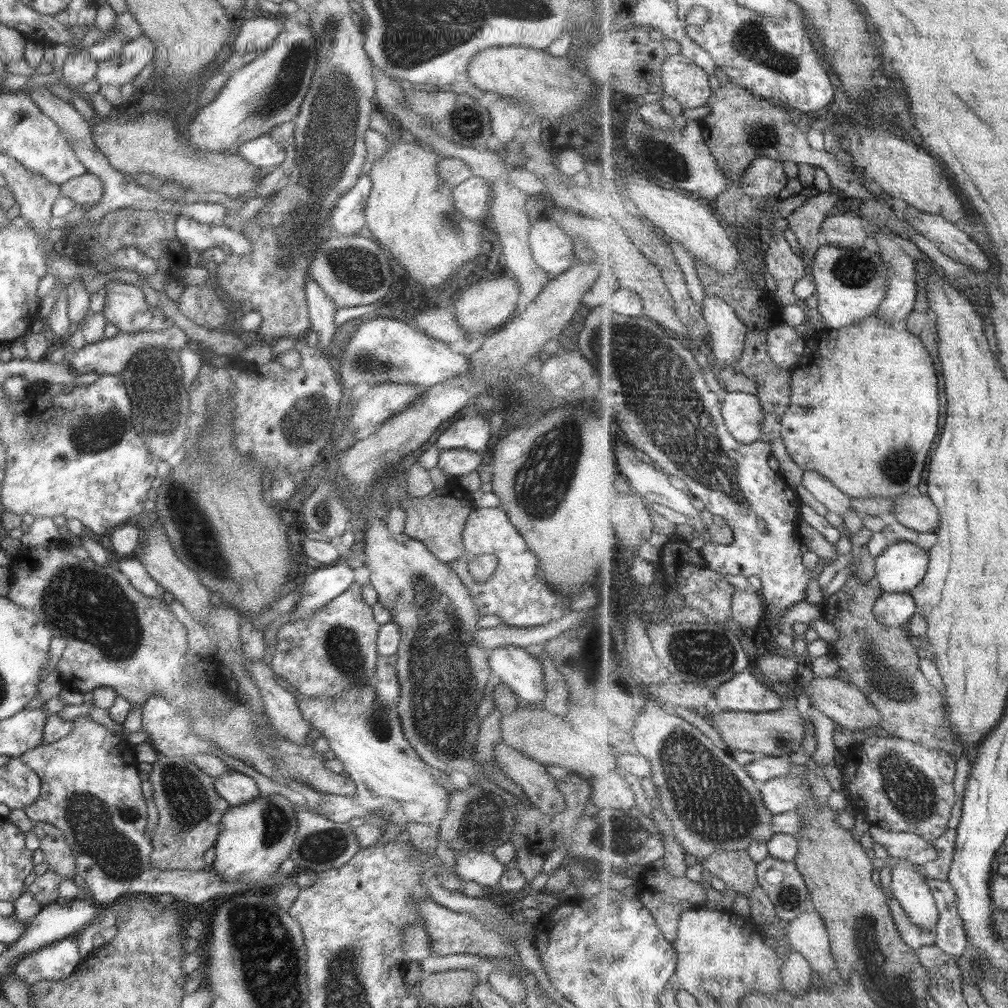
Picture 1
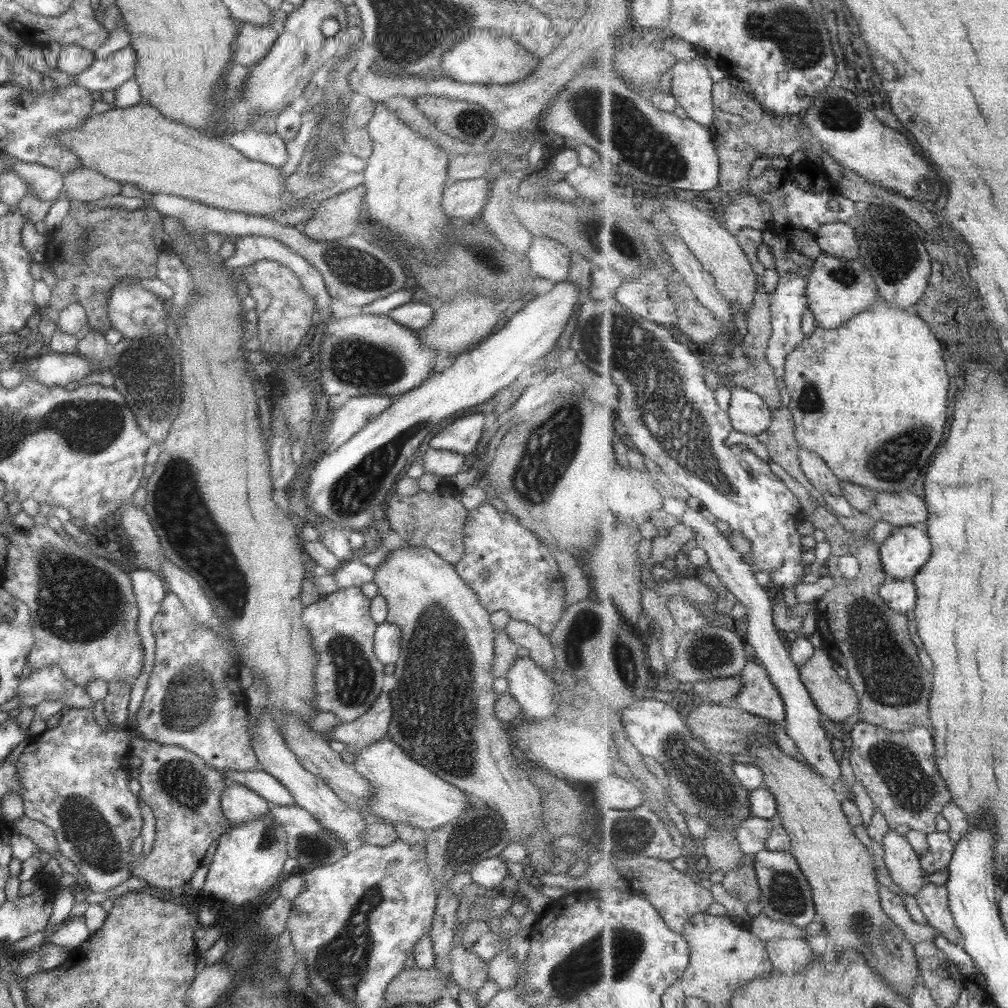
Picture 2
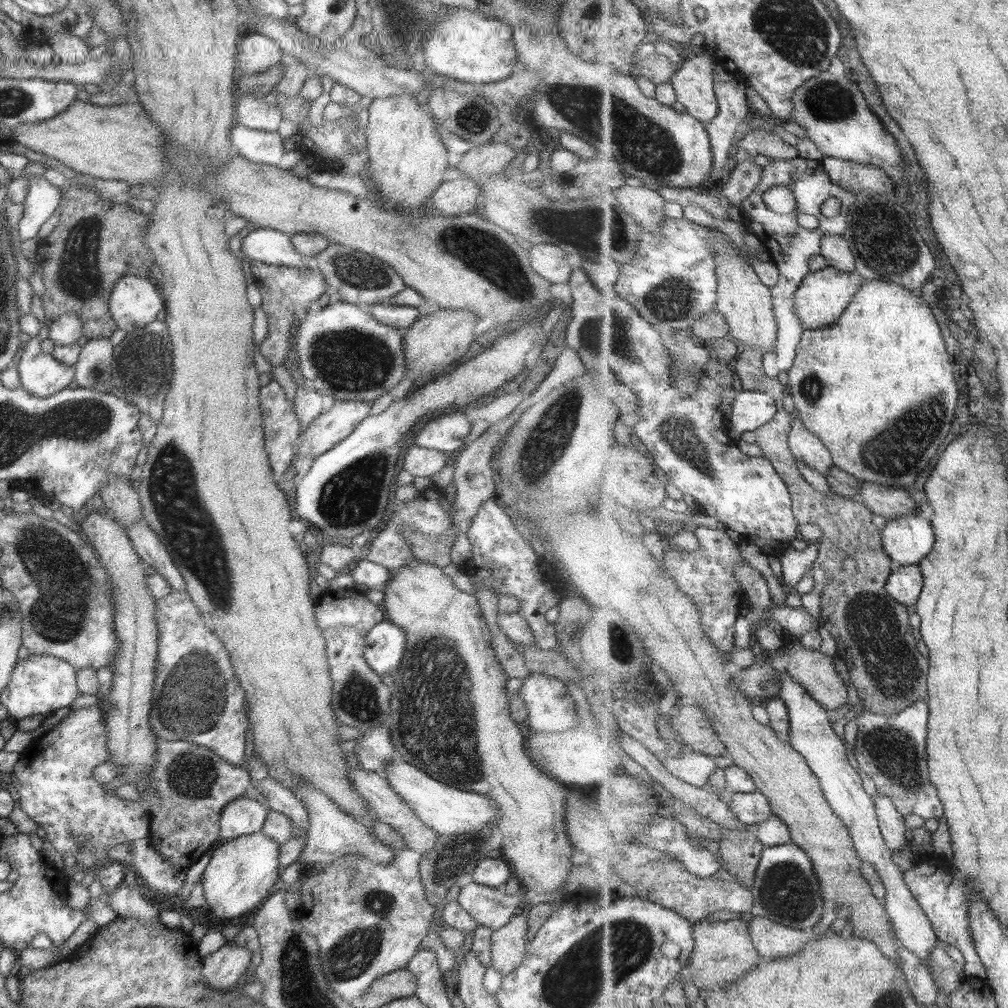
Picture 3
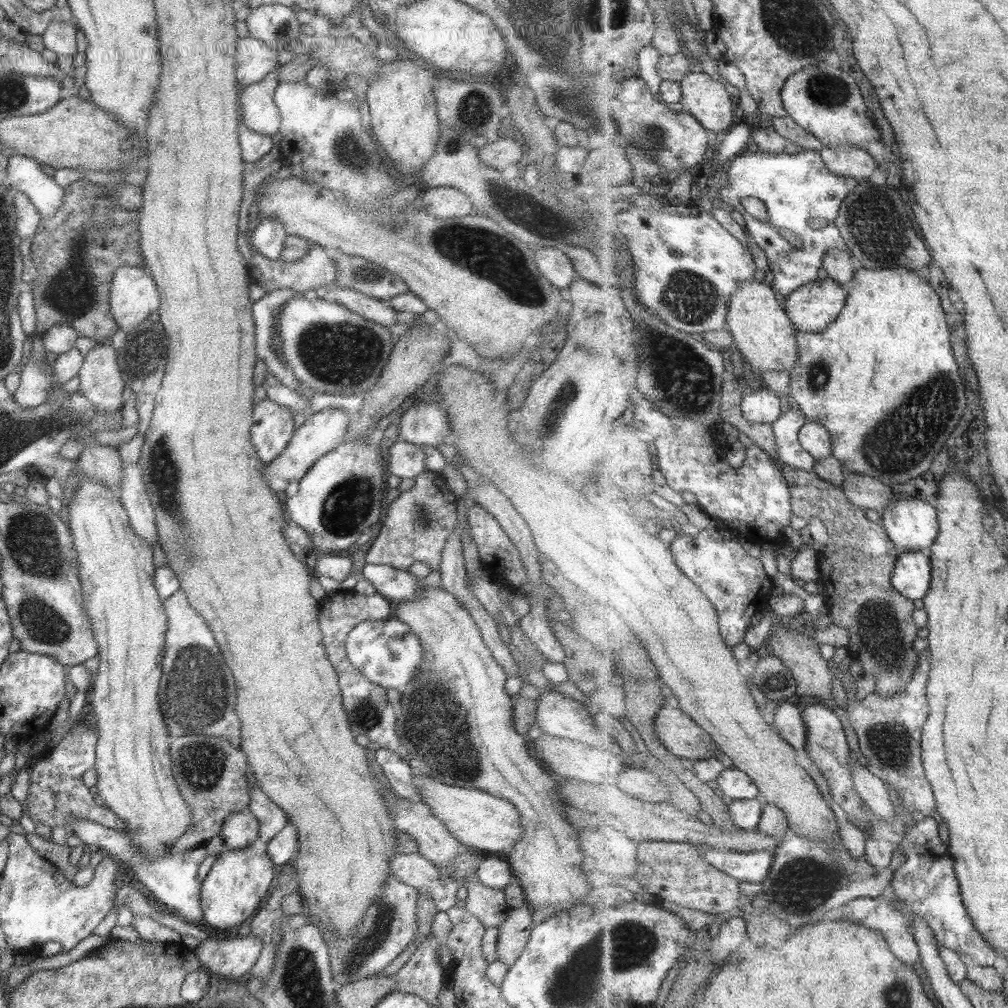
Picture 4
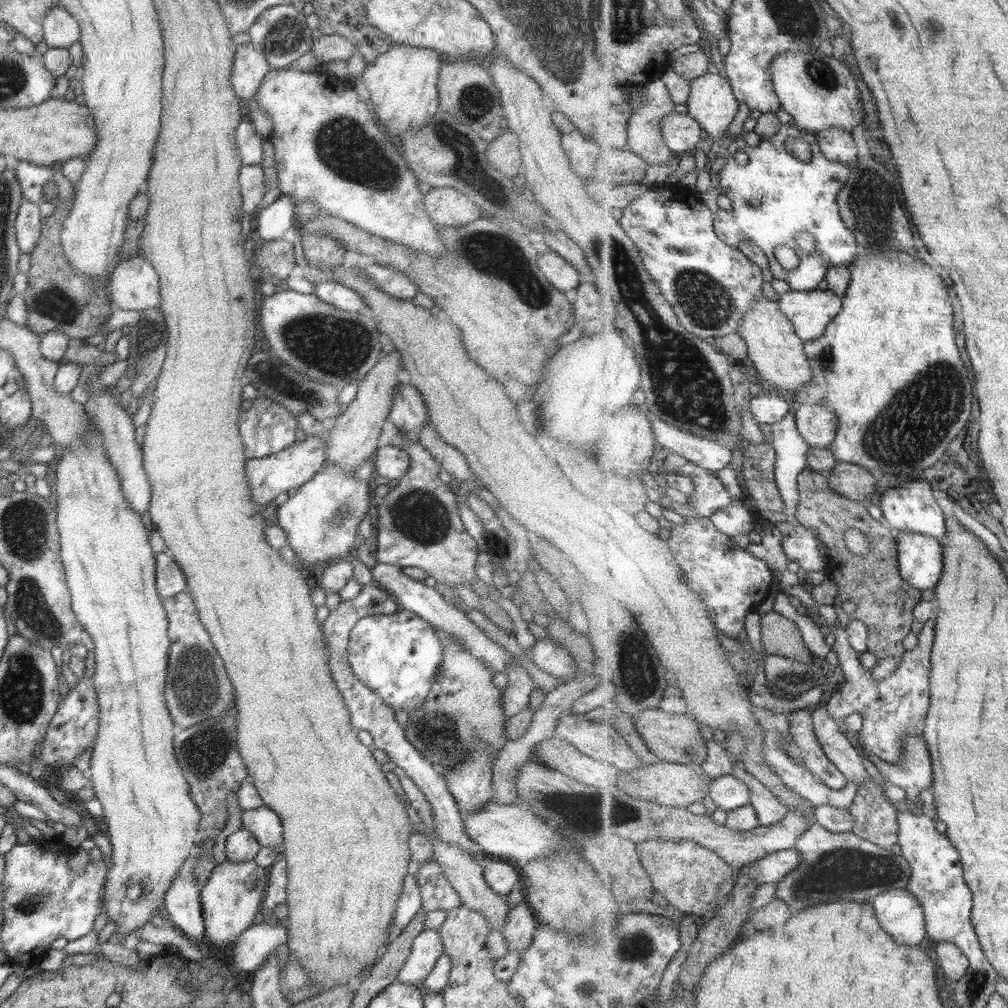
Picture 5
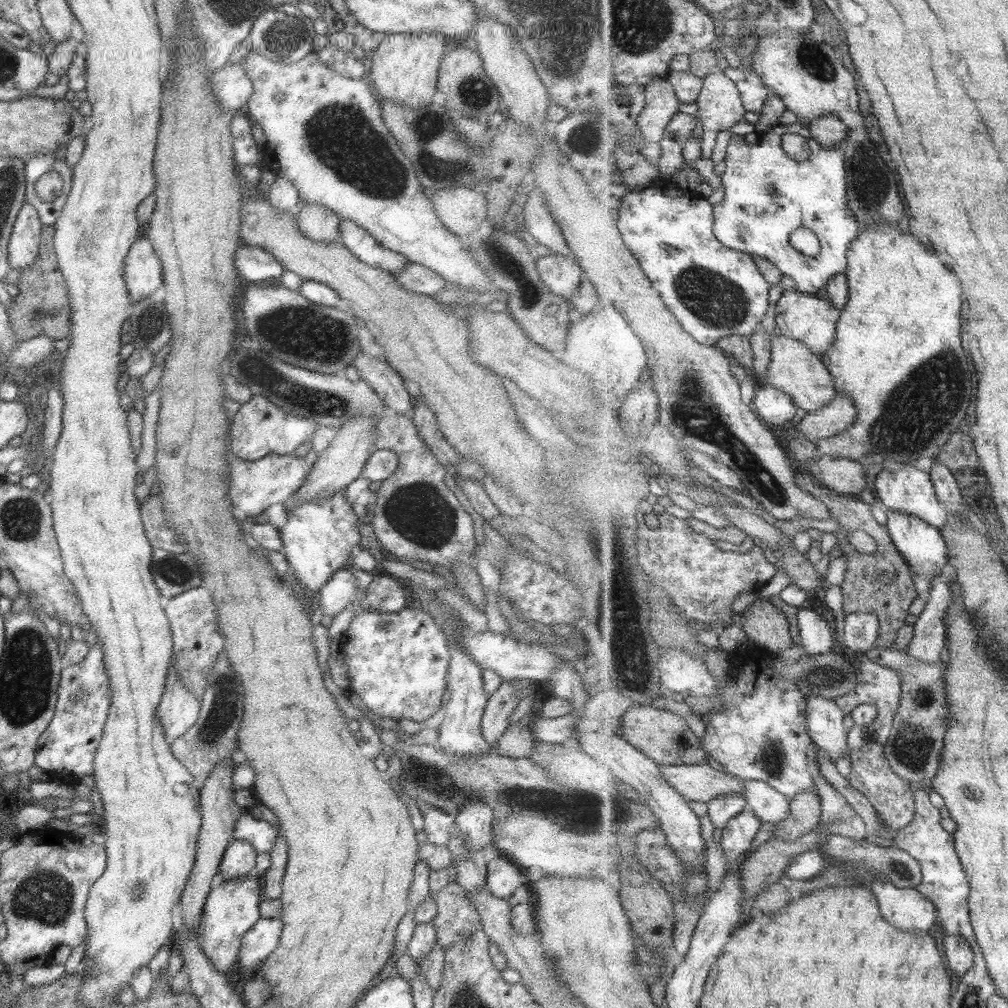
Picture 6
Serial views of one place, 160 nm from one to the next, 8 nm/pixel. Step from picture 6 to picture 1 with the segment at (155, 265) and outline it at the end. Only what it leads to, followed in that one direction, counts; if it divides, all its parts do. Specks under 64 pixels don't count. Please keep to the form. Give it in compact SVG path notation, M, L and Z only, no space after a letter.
M114 281L105 288L105 300L100 313L107 323L124 333L159 332L172 326L161 312L151 312L139 288Z

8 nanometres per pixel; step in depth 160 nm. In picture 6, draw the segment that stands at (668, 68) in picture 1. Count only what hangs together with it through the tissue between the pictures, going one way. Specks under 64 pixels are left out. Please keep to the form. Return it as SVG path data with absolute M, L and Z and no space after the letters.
M720 71L704 78L702 91L695 103L698 106L696 115L703 128L701 158L710 158L719 132L739 124L748 110L737 83Z

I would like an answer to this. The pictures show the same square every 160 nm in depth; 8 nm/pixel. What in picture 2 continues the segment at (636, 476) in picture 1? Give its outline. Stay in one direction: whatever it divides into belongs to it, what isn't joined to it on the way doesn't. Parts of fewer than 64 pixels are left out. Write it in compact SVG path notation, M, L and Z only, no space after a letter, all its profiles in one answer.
M686 507L681 514L680 522L694 532L697 546L703 548L709 555L710 566L719 577L721 584L723 584L727 590L737 598L738 602L747 606L748 614L745 622L743 622L743 626L747 631L745 639L747 640L747 644L751 645L755 650L756 658L759 659L763 667L769 671L775 687L778 688L778 692L782 695L783 701L786 704L786 724L783 727L788 736L794 740L800 754L803 755L805 760L809 762L815 771L819 772L819 774L830 782L837 782L839 778L841 778L841 768L839 768L840 762L835 760L833 744L831 744L832 738L827 734L827 731L823 728L820 721L825 715L818 709L809 690L805 687L800 675L800 668L795 665L795 662L791 659L790 648L787 648L787 644L783 642L784 634L777 630L775 624L773 624L773 608L771 607L773 606L773 602L771 597L769 597L769 592L767 592L763 586L757 584L755 572L753 572L752 566L744 561L744 556L731 546L731 542L727 540L726 536L723 536L723 532L721 532L713 522L709 522L709 520L705 519L705 516L700 514L698 509Z

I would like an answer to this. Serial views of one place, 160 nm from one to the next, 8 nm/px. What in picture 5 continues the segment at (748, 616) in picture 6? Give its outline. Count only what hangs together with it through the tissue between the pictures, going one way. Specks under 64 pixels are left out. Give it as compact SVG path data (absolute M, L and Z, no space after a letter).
M771 610L761 615L760 627L761 644L767 655L813 663L814 656L805 645L803 634L793 619Z

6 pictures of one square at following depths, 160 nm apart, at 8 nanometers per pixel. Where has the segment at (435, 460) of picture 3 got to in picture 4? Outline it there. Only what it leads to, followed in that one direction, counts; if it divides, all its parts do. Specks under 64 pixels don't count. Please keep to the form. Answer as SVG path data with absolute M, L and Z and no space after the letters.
M397 440L391 444L387 458L387 472L399 478L413 479L425 469L425 465L423 465L425 455L421 448L407 442Z

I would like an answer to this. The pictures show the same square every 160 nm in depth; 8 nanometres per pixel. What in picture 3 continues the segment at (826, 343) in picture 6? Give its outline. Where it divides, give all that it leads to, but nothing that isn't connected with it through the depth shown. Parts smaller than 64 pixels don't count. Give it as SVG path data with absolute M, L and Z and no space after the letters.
M829 264L818 271L809 273L794 296L798 317L803 326L807 329L826 329L837 324L851 301L854 300L854 296L863 287L863 282L867 282L857 275L859 275L857 272L843 272Z

